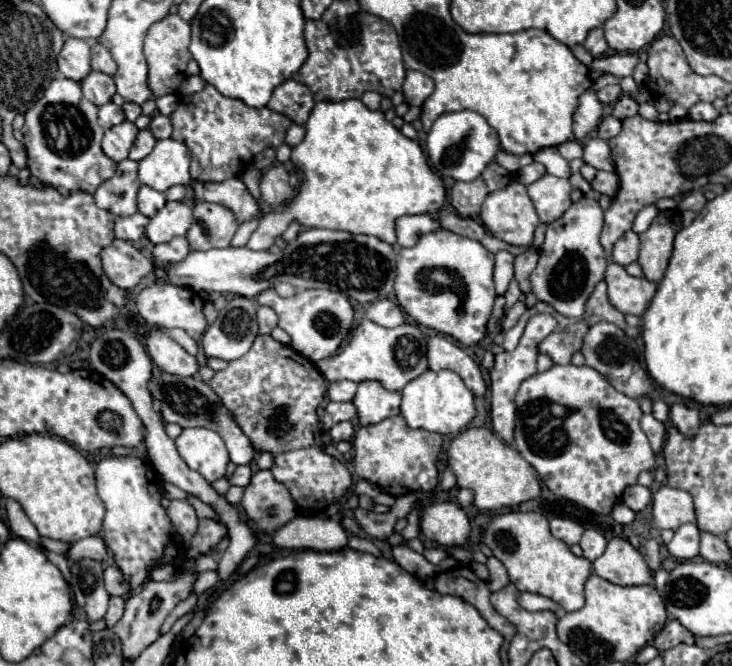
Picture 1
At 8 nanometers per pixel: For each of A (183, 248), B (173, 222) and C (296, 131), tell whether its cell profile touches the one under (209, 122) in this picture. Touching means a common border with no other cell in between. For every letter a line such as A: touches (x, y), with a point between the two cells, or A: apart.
A: apart
B: apart
C: touches (286, 132)

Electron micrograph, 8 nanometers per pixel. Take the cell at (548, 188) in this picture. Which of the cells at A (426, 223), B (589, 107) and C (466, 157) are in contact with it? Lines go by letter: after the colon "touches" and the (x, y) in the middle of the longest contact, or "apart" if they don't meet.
A: apart
B: apart
C: apart

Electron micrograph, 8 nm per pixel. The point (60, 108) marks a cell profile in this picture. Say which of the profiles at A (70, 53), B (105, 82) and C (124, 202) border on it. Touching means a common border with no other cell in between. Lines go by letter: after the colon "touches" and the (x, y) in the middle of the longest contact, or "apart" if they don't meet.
A: touches (69, 78)
B: touches (85, 97)
C: touches (106, 179)

